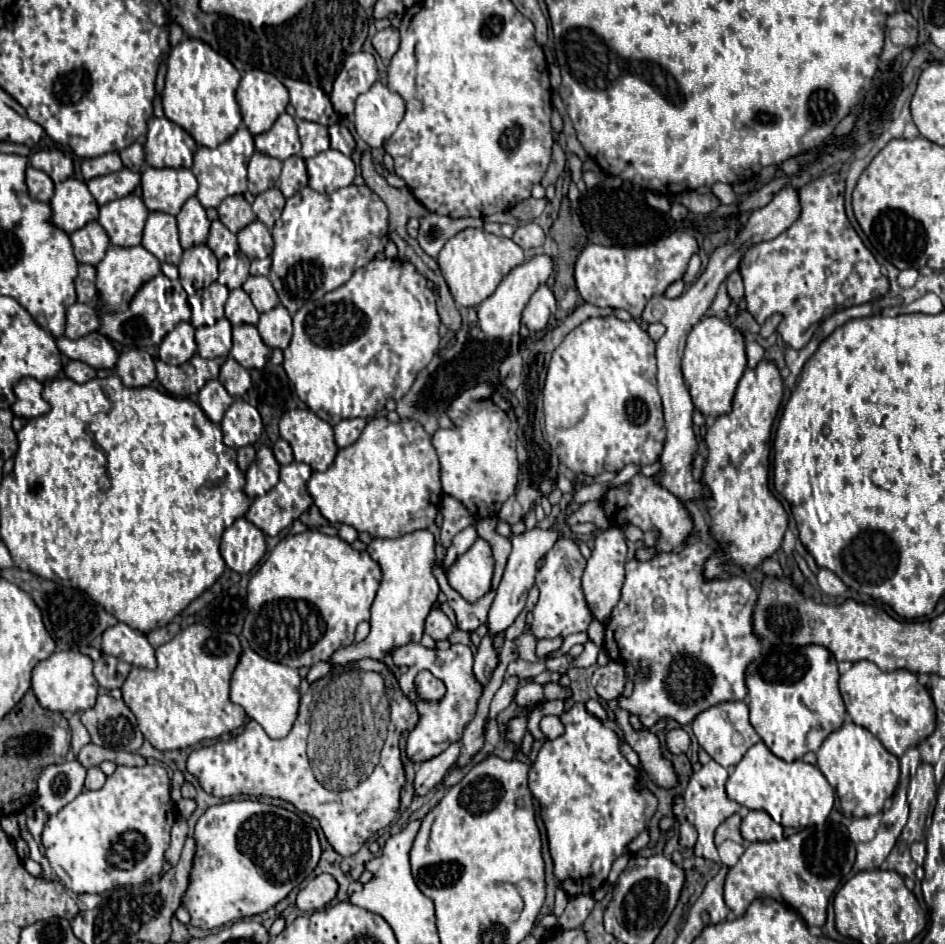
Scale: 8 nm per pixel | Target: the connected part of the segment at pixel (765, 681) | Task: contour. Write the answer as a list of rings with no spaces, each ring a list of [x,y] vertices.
[[[822,645],[772,647],[748,665],[750,723],[776,757],[802,759],[808,751],[818,751],[822,741],[842,727],[846,707],[838,691],[838,677],[836,659]]]

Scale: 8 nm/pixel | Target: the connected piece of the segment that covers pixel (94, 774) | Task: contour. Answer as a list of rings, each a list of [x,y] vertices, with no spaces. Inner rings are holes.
[[[90,767],[84,789],[102,789],[104,783],[106,783],[106,775],[100,771],[100,767]]]

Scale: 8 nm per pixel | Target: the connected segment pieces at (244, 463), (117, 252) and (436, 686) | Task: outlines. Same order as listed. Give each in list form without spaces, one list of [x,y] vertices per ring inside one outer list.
[[[252,445],[240,447],[240,449],[238,449],[238,467],[240,467],[242,471],[246,471],[246,469],[250,467],[250,463],[254,461],[254,457],[256,457],[256,451],[254,451]]]
[[[110,245],[106,251],[106,257],[96,265],[96,287],[104,299],[106,309],[124,311],[132,295],[138,291],[138,287],[148,279],[156,277],[158,273],[160,273],[160,261],[142,245],[136,245],[136,247]]]
[[[424,671],[424,673],[420,673],[418,677],[416,677],[416,687],[418,687],[418,695],[422,697],[422,695],[426,695],[426,699],[432,699],[432,701],[436,701],[436,699],[440,699],[442,695],[444,695],[444,685],[442,685],[442,681],[438,681],[432,673],[428,673],[428,671]]]

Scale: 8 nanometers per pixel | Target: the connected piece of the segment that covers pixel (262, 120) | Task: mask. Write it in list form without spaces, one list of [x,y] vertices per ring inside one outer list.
[[[252,69],[242,77],[236,101],[248,131],[260,135],[270,131],[278,115],[284,113],[288,105],[288,89],[274,75]]]

